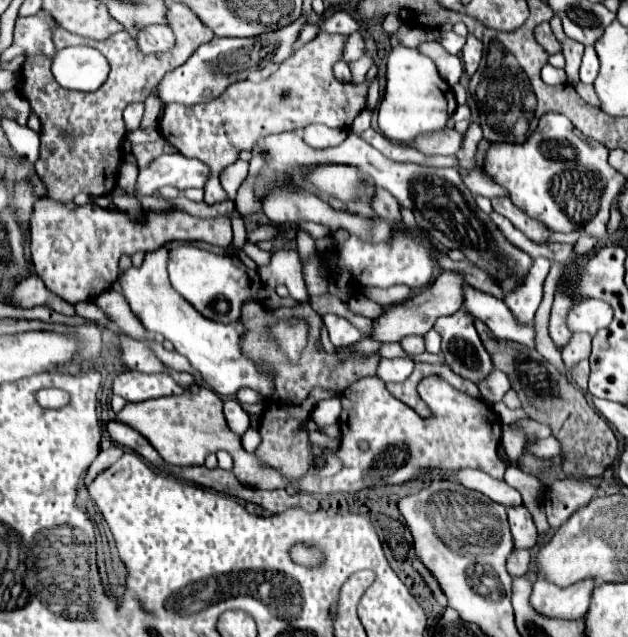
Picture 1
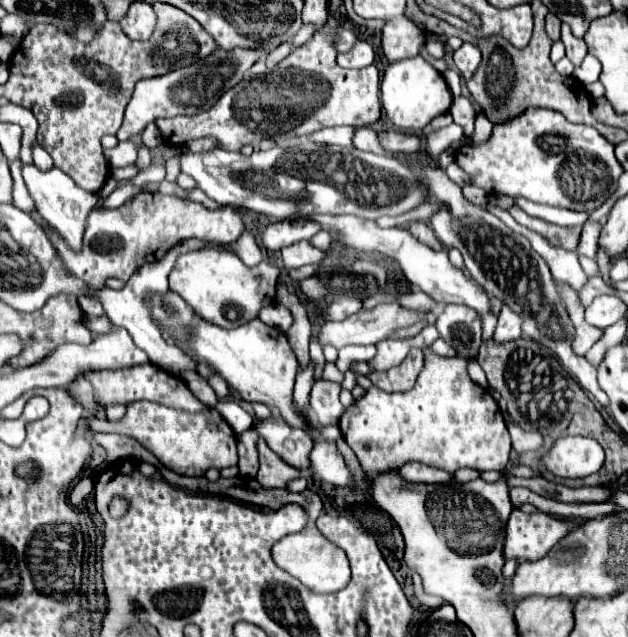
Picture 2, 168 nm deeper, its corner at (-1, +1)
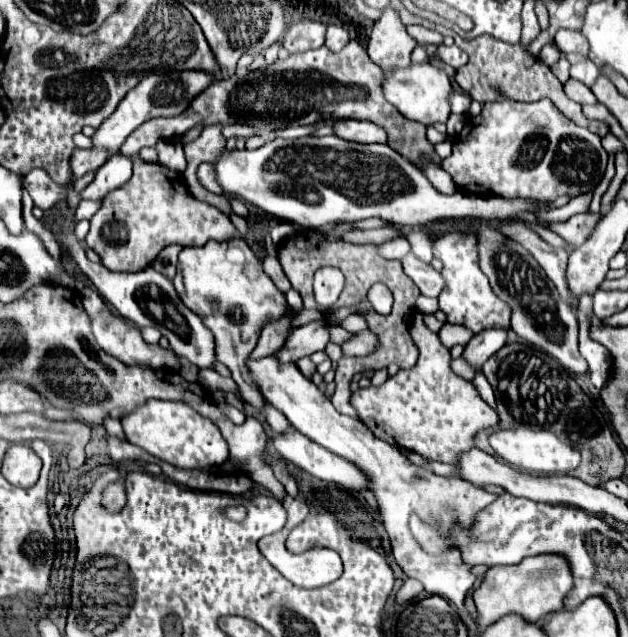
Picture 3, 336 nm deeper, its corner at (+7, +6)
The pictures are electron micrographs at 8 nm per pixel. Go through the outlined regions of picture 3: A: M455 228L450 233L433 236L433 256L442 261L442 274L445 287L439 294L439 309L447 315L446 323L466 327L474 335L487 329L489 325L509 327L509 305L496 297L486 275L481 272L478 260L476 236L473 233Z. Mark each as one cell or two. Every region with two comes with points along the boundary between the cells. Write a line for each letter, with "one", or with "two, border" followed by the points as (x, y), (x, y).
A: one

